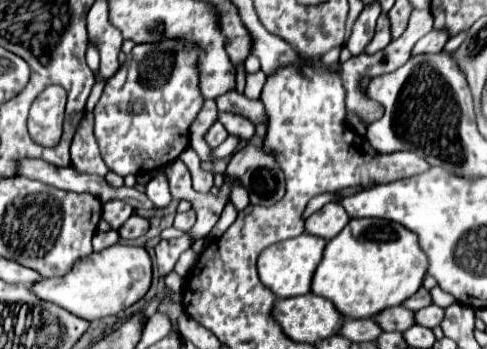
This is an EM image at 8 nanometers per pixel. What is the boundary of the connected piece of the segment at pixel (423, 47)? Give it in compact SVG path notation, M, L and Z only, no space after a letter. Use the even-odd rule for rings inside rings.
M431 31L427 33L423 39L419 39L415 43L415 49L411 51L411 55L421 55L421 53L439 53L443 49L443 45L447 43L449 33L447 31Z

